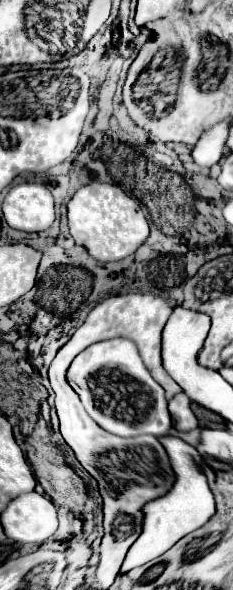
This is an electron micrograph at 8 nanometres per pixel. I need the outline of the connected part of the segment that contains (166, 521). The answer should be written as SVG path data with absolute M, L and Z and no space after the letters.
M161 437L161 443L163 443L169 457L173 459L173 471L177 471L177 483L173 485L173 491L169 491L169 495L163 495L161 499L155 499L153 503L149 503L149 507L145 507L143 533L131 545L125 561L123 561L121 573L127 573L133 567L145 565L147 561L163 555L181 537L203 527L215 515L215 499L209 488L207 477L200 467L203 463L201 455L193 446L178 437Z

